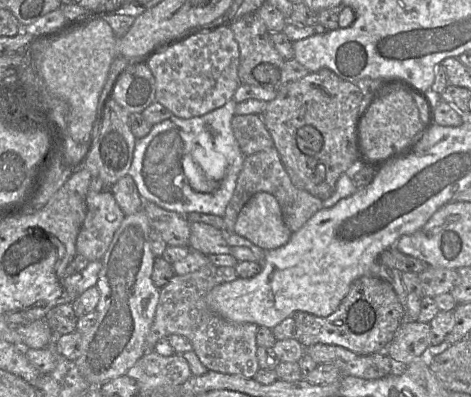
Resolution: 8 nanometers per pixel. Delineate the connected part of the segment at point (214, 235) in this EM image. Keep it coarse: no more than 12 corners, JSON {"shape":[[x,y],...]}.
{"shape":[[190,223],[191,250],[230,254],[224,232]]}

